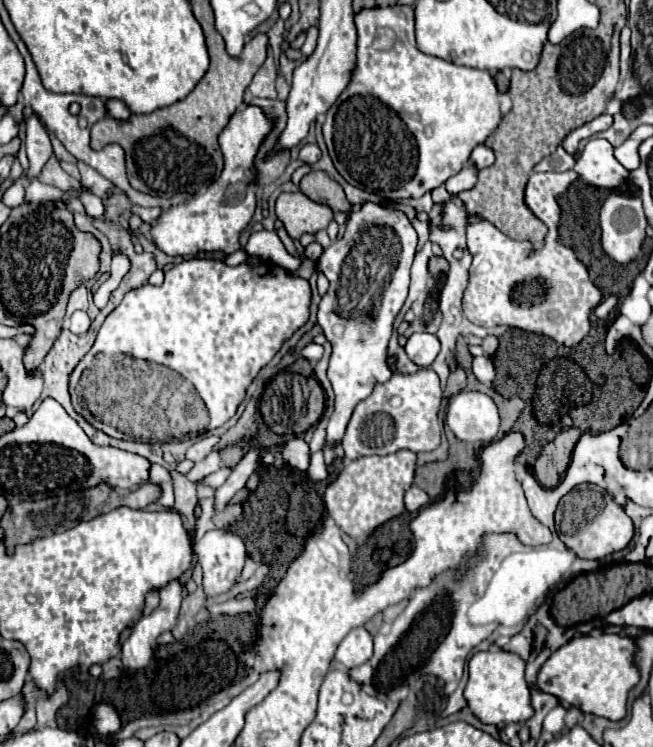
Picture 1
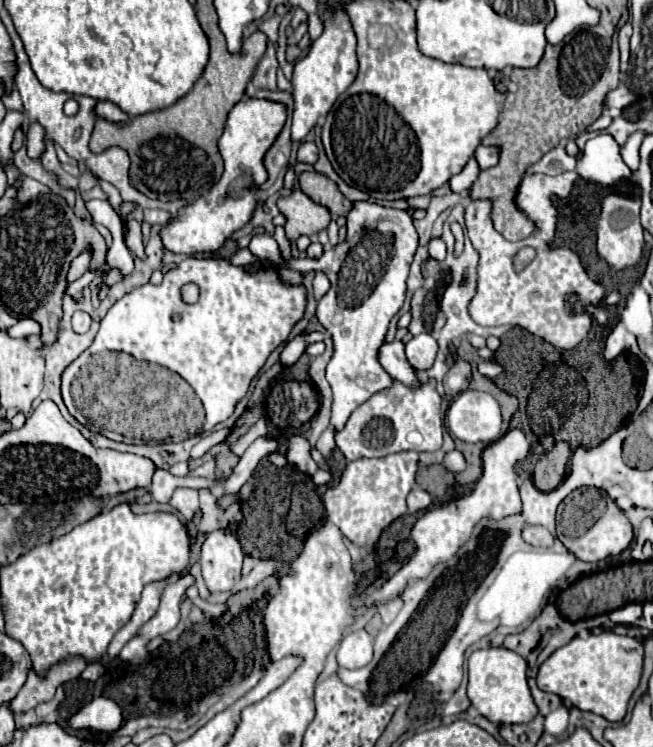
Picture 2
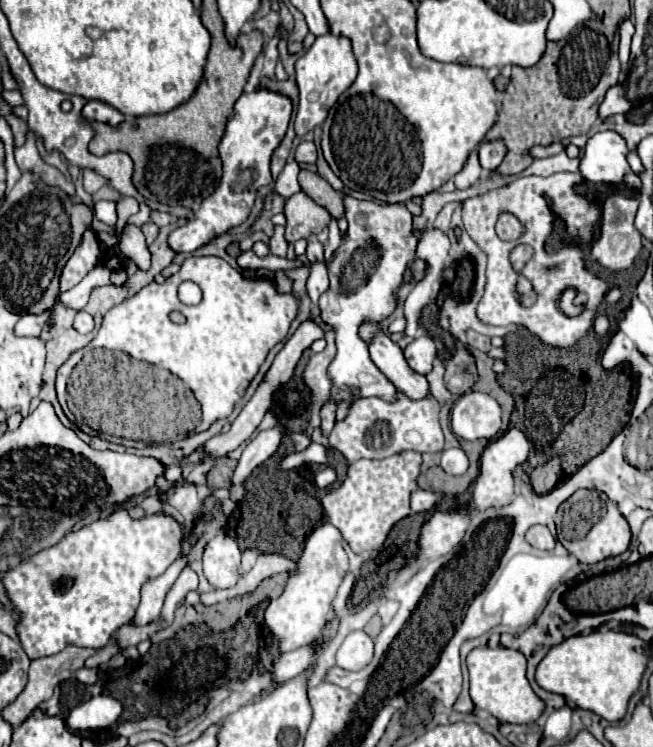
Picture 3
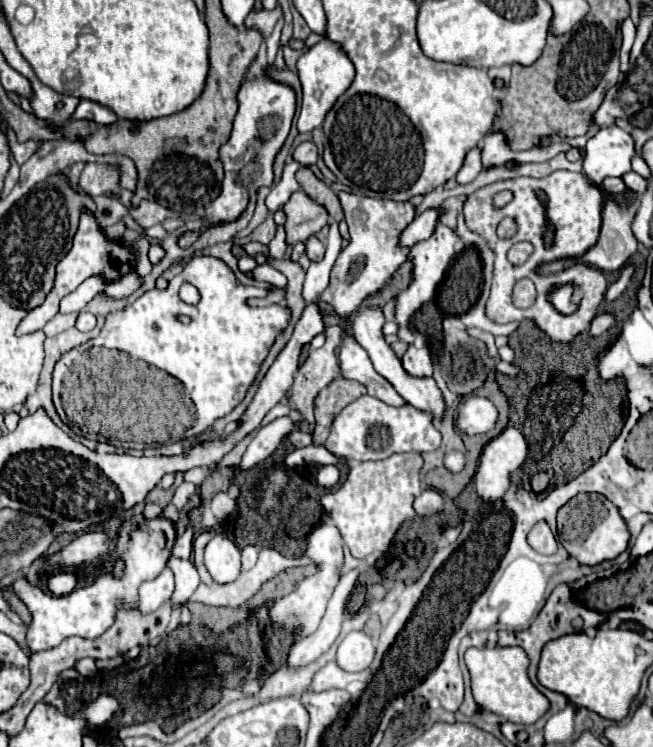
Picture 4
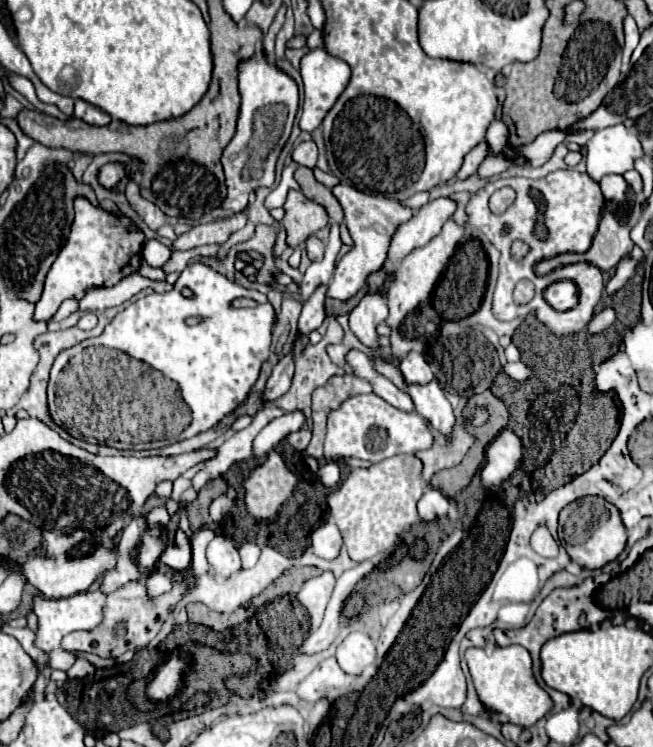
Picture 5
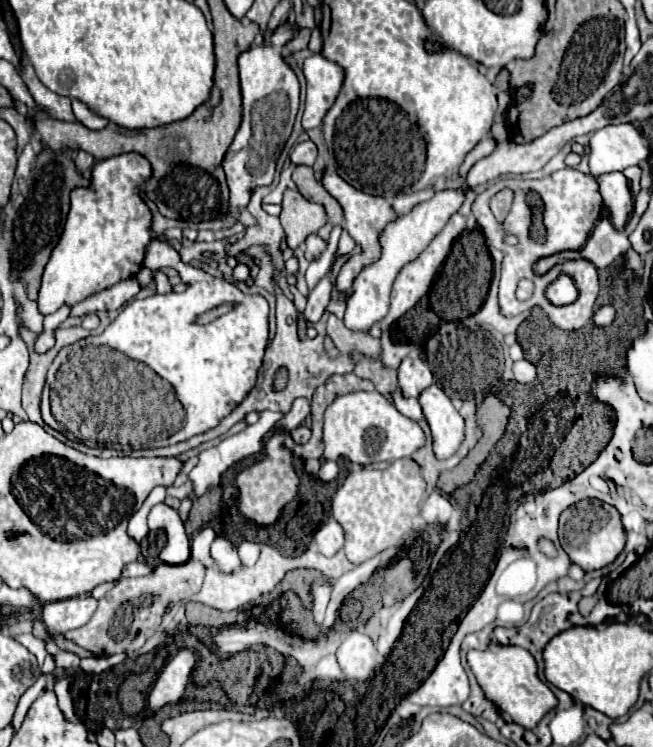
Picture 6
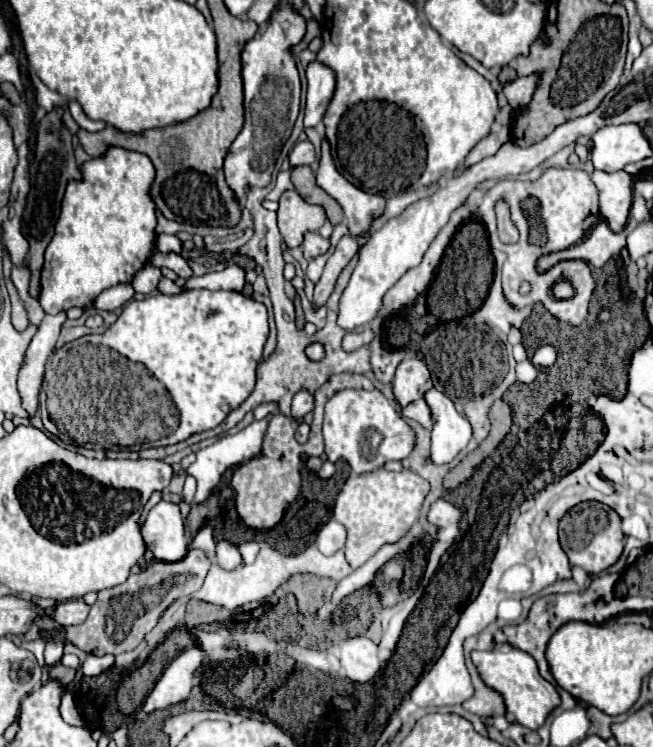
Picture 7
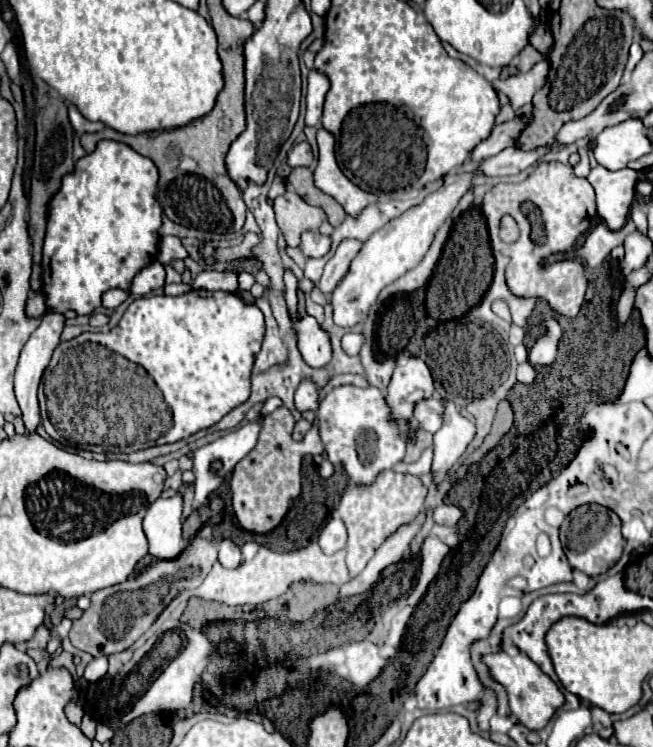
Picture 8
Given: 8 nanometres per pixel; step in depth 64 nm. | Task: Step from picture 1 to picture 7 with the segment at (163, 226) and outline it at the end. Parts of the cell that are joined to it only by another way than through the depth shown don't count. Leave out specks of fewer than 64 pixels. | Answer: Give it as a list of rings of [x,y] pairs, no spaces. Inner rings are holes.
[[[280,4],[272,12],[272,18],[270,18],[264,34],[254,36],[244,46],[242,82],[244,82],[244,116],[246,116],[246,120],[244,120],[244,128],[240,130],[240,134],[236,136],[236,140],[232,142],[232,146],[224,158],[226,182],[232,188],[238,204],[244,204],[246,190],[250,186],[268,186],[270,184],[272,172],[274,172],[274,162],[280,154],[280,148],[292,134],[292,128],[294,128],[294,122],[298,116],[298,108],[300,108],[300,78],[298,78],[296,64],[292,60],[290,48],[304,38],[304,32],[306,32],[306,20],[300,14],[296,14],[288,4]]]

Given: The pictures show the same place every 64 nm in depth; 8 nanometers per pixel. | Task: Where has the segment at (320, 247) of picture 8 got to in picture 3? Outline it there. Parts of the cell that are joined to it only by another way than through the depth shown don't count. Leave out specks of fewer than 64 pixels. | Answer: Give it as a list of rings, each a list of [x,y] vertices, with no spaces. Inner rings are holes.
[[[310,236],[310,238],[308,238],[306,256],[308,256],[310,262],[320,262],[320,260],[324,260],[324,246],[318,242],[316,236]]]

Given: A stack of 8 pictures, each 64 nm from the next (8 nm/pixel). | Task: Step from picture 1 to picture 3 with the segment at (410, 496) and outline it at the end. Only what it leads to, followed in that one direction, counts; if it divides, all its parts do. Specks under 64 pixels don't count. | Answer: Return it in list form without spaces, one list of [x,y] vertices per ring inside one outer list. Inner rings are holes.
[[[416,490],[416,492],[412,492],[410,508],[412,508],[412,512],[428,512],[436,506],[436,502],[438,502],[436,494],[432,494],[428,490]]]

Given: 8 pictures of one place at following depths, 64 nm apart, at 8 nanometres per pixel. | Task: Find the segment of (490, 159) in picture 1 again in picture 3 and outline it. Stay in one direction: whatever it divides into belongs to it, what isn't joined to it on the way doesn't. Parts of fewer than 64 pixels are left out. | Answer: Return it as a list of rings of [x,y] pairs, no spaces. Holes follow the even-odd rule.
[[[496,140],[496,142],[482,142],[478,146],[478,158],[480,158],[480,166],[482,166],[484,172],[496,170],[504,156],[506,156],[506,146],[500,140]]]

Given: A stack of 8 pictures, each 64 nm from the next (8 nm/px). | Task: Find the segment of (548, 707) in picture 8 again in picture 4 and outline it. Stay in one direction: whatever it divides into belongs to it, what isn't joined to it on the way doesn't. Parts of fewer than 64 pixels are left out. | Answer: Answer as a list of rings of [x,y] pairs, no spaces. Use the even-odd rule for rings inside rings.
[[[518,646],[493,648],[468,648],[466,650],[466,666],[470,670],[472,696],[476,704],[488,712],[494,712],[508,722],[516,724],[534,724],[548,710],[548,700],[532,686],[528,678],[528,656]]]

